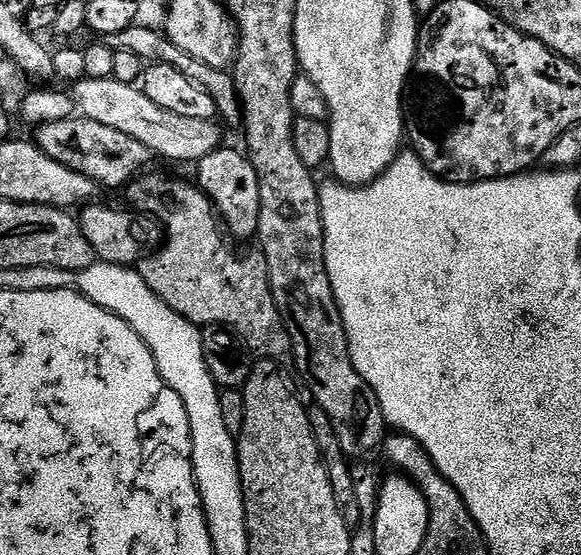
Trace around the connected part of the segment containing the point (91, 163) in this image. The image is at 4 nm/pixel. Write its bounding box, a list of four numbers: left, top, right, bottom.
[37,117,153,188]

